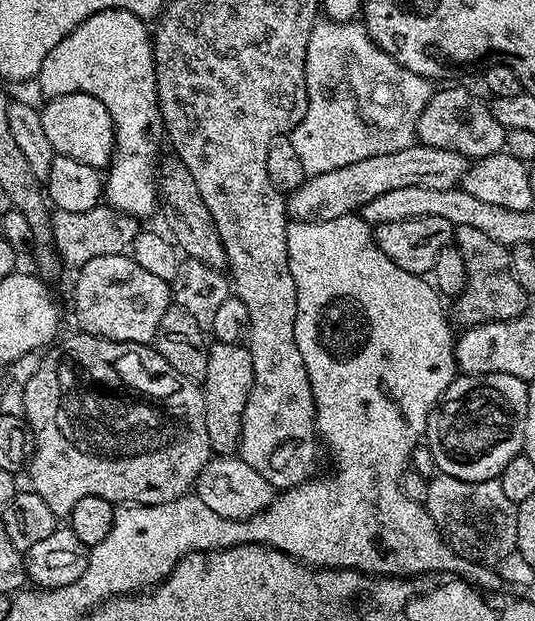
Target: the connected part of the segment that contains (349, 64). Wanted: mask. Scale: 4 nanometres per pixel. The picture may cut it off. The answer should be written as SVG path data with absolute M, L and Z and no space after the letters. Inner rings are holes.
M322 22L315 23L308 38L306 47L306 97L308 98L308 110L304 118L294 127L294 131L289 133L288 139L292 146L301 149L303 147L302 135L305 132L318 132L318 152L299 151L300 162L307 175L316 173L327 173L328 170L339 169L340 166L352 165L354 162L363 161L364 158L372 158L376 154L392 154L396 150L404 150L415 143L416 133L418 131L418 119L424 110L424 106L429 102L432 95L432 87L418 72L413 72L413 67L398 64L390 57L387 52L380 50L374 40L366 32L365 23L362 22Z

